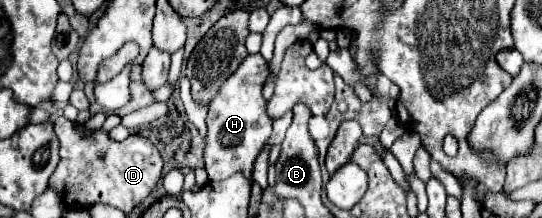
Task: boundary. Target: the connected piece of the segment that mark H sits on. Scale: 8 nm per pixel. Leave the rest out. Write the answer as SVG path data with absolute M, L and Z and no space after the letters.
M260 53L249 54L212 99L206 117L208 135L204 141L204 163L210 181L224 181L234 173L246 173L246 179L252 183L252 163L272 133L272 121L266 115L266 99L262 97L266 77L268 63Z

